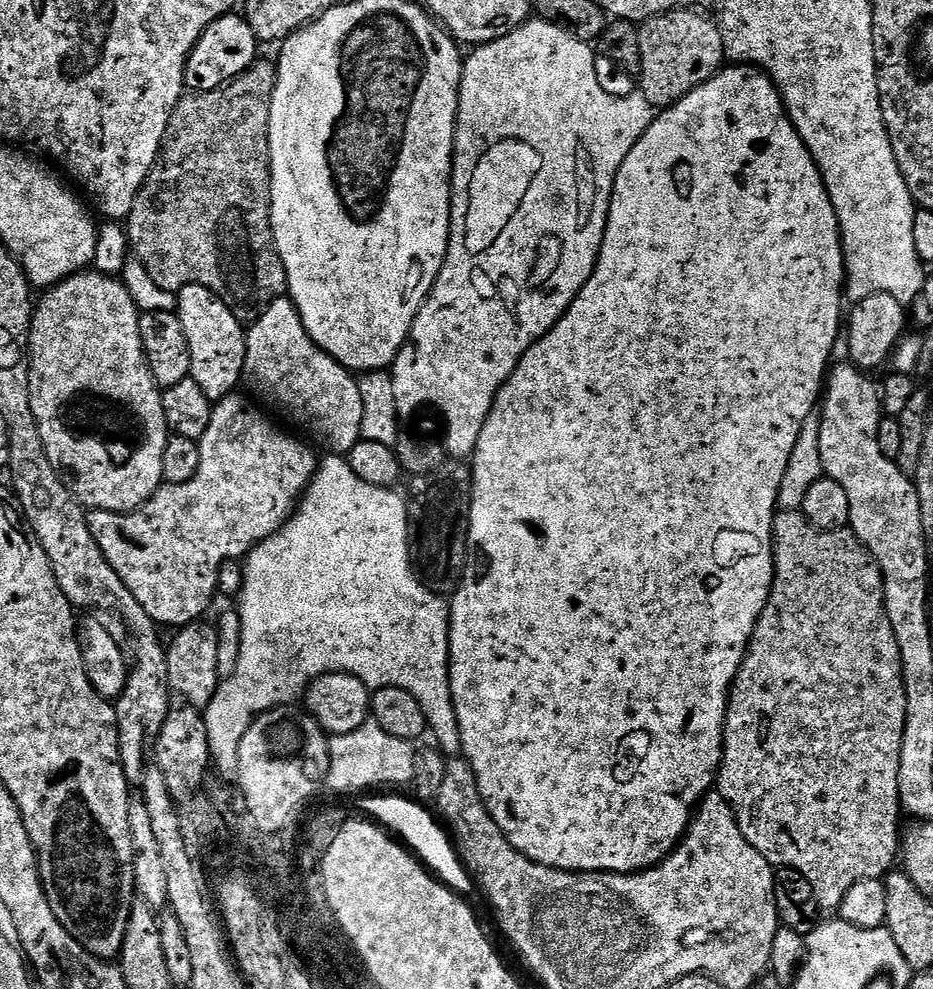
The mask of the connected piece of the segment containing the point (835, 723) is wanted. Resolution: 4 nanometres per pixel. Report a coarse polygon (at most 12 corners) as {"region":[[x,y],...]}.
{"region":[[776,514],[715,787],[821,913],[902,852],[902,654],[855,532]]}

